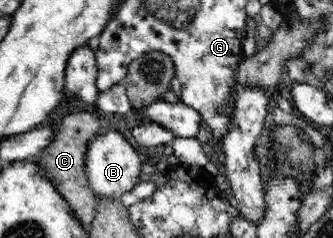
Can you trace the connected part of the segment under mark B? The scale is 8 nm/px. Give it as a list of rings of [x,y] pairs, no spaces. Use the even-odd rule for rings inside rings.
[[[107,129],[93,137],[87,145],[85,173],[96,195],[120,200],[123,193],[133,189],[141,181],[141,160],[135,149],[125,137],[114,129]]]

